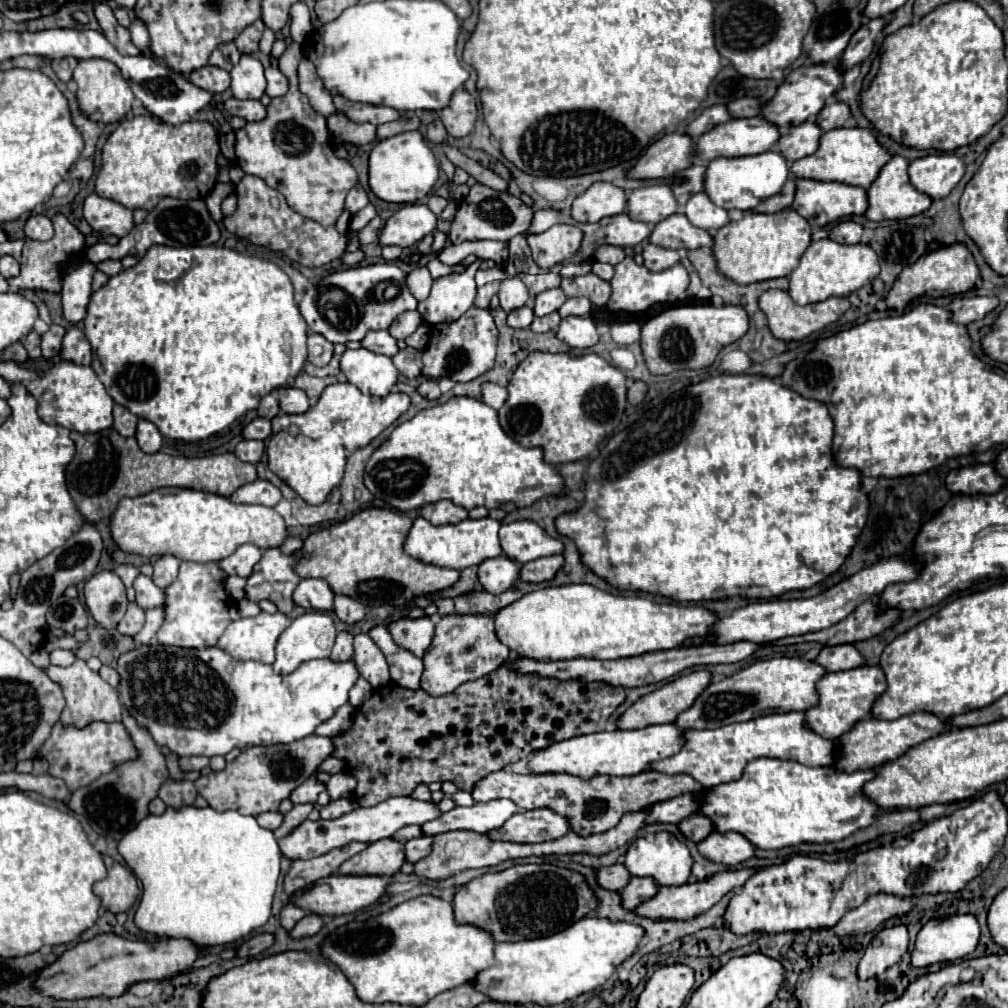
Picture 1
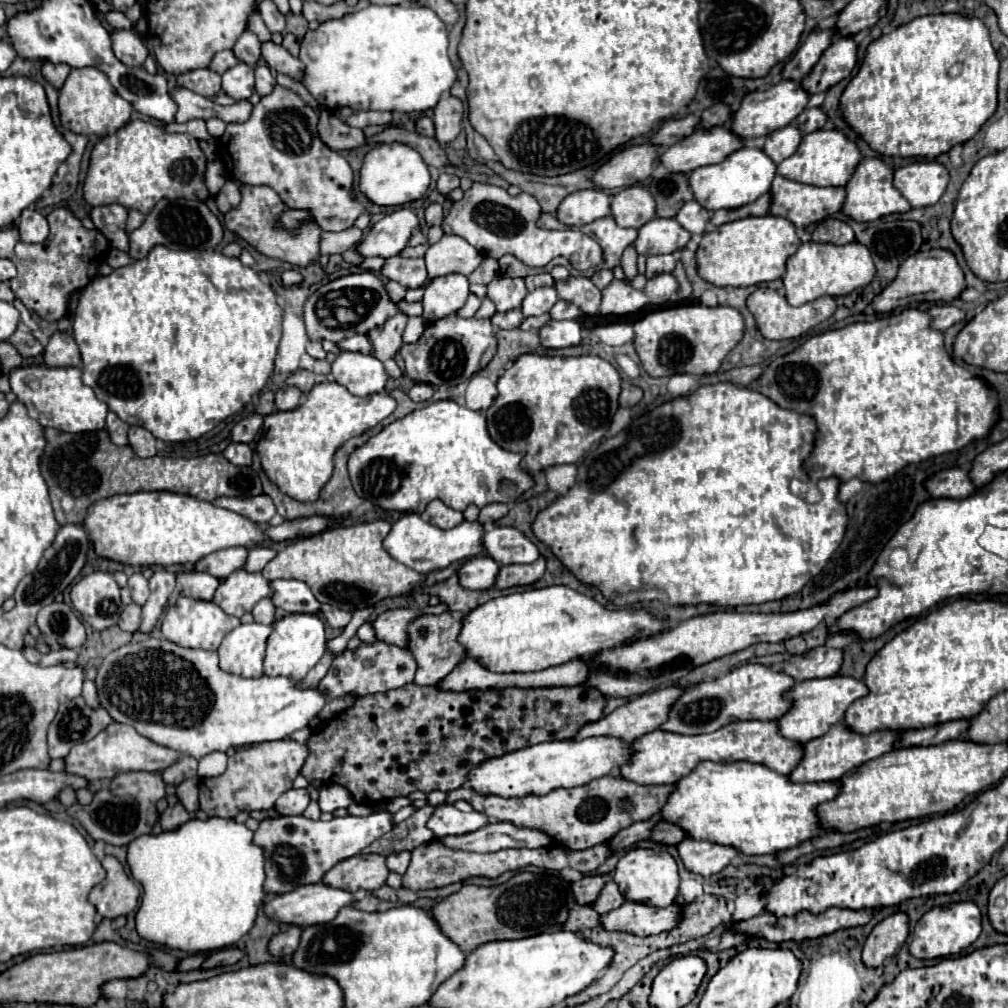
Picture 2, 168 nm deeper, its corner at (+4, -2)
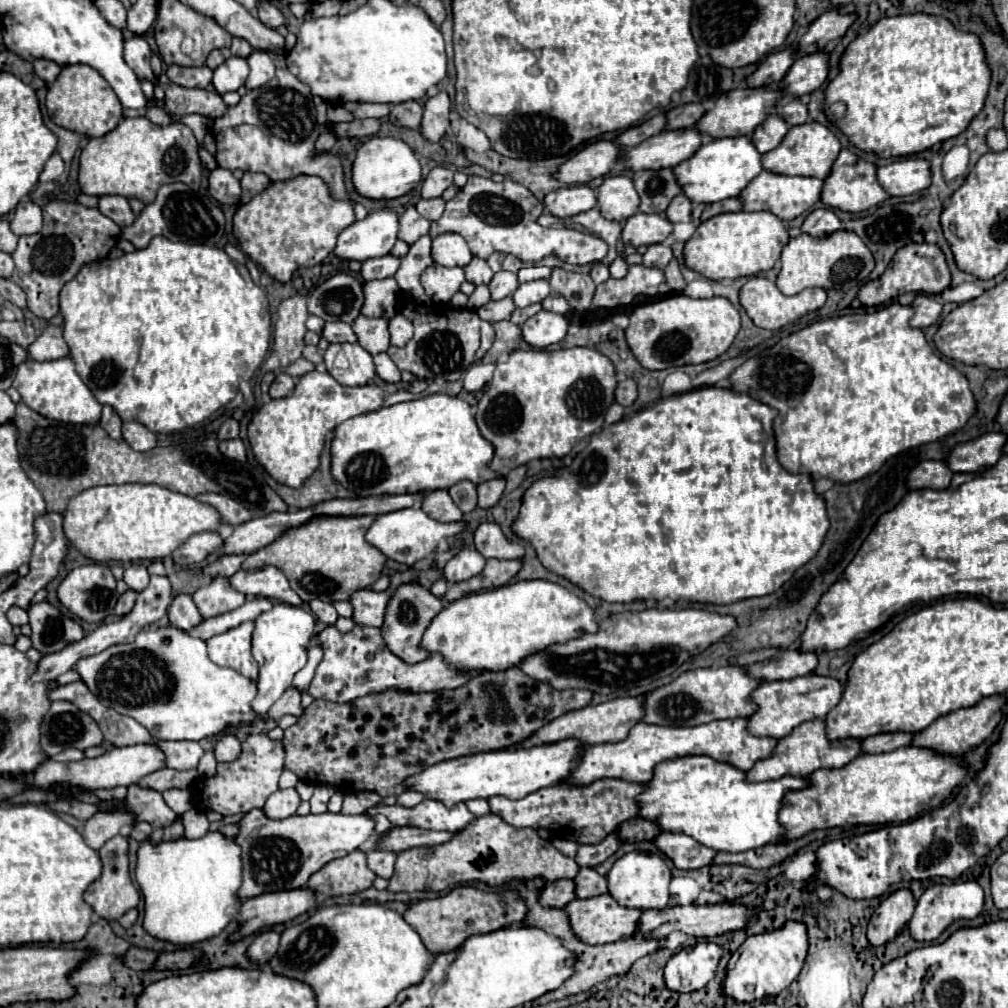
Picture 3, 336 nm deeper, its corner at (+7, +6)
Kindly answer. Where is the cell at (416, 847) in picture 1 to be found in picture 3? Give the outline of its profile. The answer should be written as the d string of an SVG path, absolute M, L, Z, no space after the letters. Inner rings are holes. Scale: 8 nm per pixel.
M369 851L367 853L367 865L369 869L383 879L389 879L393 875L393 865L395 865L397 855L389 851Z

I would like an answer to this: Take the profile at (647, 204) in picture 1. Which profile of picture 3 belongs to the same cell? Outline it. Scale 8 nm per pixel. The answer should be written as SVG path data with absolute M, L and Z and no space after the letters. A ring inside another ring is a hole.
M607 177L597 189L597 205L605 219L625 221L639 211L639 195L629 177Z

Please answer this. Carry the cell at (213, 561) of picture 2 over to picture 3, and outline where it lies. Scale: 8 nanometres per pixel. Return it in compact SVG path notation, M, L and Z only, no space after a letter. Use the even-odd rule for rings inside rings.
M197 533L185 541L185 545L179 545L173 553L171 559L179 565L191 565L191 563L201 563L205 561L211 553L217 553L221 549L223 539L217 533Z

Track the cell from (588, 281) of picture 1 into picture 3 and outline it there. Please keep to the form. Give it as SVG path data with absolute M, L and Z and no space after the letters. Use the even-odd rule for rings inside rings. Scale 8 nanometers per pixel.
M553 269L547 281L553 293L559 293L569 301L569 307L573 311L583 313L591 307L591 299L595 295L595 283L591 281L589 275L565 269Z

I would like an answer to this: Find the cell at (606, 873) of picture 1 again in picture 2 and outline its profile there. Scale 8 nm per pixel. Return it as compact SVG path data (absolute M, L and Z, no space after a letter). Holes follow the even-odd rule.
M584 875L582 881L572 885L576 901L586 905L592 905L596 901L596 897L600 895L600 889L604 889L604 875Z

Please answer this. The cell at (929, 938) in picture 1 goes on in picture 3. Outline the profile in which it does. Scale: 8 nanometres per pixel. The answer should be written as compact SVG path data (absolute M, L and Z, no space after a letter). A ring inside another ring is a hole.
M977 881L931 885L919 897L915 913L909 921L911 937L917 941L935 941L955 919L975 919L981 913L981 909L983 909L983 889Z

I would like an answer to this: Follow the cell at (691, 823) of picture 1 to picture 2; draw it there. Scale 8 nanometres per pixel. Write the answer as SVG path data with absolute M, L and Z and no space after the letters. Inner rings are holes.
M660 821L654 829L652 829L652 839L658 843L666 843L666 845L678 845L682 839L686 837L686 831L670 821Z

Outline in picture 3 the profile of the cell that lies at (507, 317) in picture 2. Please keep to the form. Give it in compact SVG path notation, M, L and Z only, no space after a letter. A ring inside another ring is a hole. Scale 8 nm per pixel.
M505 297L505 299L499 299L499 301L489 301L489 303L485 303L483 307L477 309L477 315L479 315L483 321L497 323L497 321L509 319L511 313L513 313L513 309L515 309L513 299L511 299L511 297Z

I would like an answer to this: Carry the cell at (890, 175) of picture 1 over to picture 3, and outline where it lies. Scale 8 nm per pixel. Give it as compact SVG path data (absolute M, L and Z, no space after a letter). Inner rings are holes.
M841 149L837 159L833 161L831 173L823 181L821 201L827 207L833 207L833 209L841 209L841 211L849 211L849 213L859 213L859 211L865 211L869 207L885 201L887 197L889 195L885 193L885 189L877 183L877 167L873 163L869 163L869 161L859 159L849 149Z

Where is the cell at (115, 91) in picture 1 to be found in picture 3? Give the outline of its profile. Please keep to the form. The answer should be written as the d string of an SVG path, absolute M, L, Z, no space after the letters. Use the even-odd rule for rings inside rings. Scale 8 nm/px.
M65 65L47 91L47 113L51 121L63 129L87 137L103 137L123 119L123 105L111 85L95 69L87 65Z

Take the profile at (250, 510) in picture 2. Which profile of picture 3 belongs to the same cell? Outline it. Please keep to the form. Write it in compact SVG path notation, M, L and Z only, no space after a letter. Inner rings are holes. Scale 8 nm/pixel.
M219 493L197 495L197 501L215 507L217 513L221 513L221 523L227 523L227 525L239 525L239 523L245 523L245 521L249 521L253 517L249 513L249 509L245 509L241 503L233 501L231 497L219 495Z

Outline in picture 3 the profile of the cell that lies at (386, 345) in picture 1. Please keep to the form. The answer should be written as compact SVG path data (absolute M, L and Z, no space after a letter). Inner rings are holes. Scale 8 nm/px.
M331 321L331 323L325 323L323 327L323 337L329 341L329 343L355 343L357 337L351 329L351 325L343 323L343 321Z

